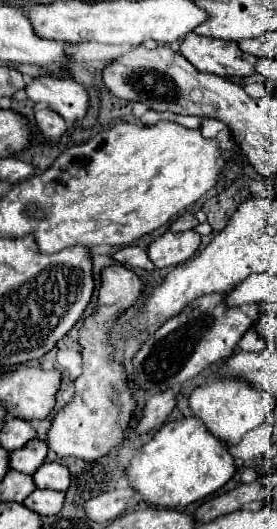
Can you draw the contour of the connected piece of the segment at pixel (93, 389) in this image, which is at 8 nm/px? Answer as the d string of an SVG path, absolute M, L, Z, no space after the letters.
M107 266L99 274L101 286L97 296L97 310L87 316L79 328L79 344L83 358L83 372L73 380L73 400L55 414L47 432L47 446L57 456L75 456L95 460L109 454L125 436L135 402L131 400L131 388L125 382L125 374L119 362L113 362L113 352L107 346L107 330L115 322L115 316L125 312L139 298L143 284L133 270L123 266Z

